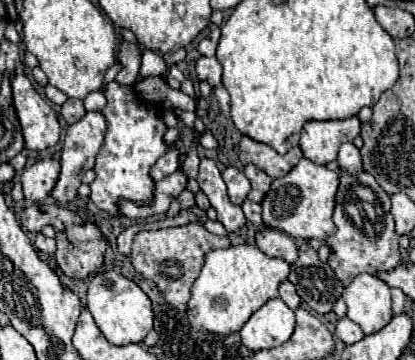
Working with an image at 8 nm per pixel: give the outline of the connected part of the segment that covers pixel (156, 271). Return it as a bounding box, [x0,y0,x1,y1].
[132,223,230,311]

